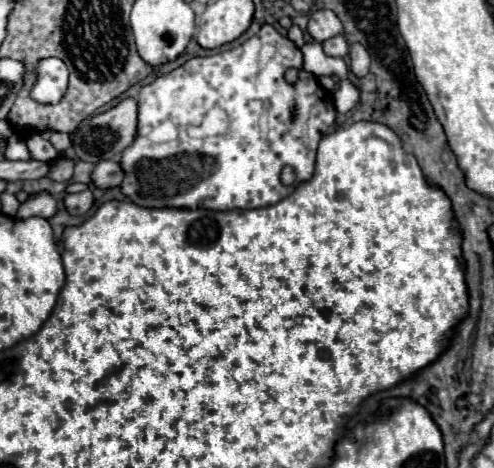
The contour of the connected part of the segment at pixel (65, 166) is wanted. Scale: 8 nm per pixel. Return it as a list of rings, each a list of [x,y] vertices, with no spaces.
[[[69,158],[61,160],[61,164],[57,164],[57,168],[53,168],[53,172],[49,174],[49,178],[57,182],[67,182],[71,180],[71,176],[73,176],[73,160]]]

